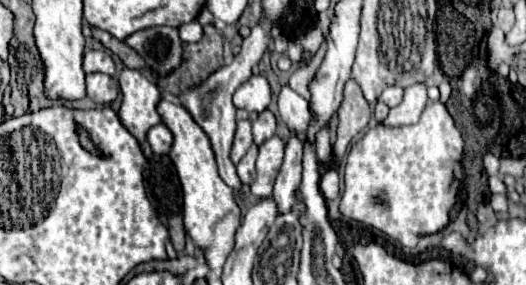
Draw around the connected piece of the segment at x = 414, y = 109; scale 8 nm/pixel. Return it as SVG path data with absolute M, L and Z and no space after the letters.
M414 83L404 89L404 101L398 107L390 109L390 115L386 117L386 125L410 125L416 123L420 113L424 111L424 105L428 101L428 87L426 83Z

